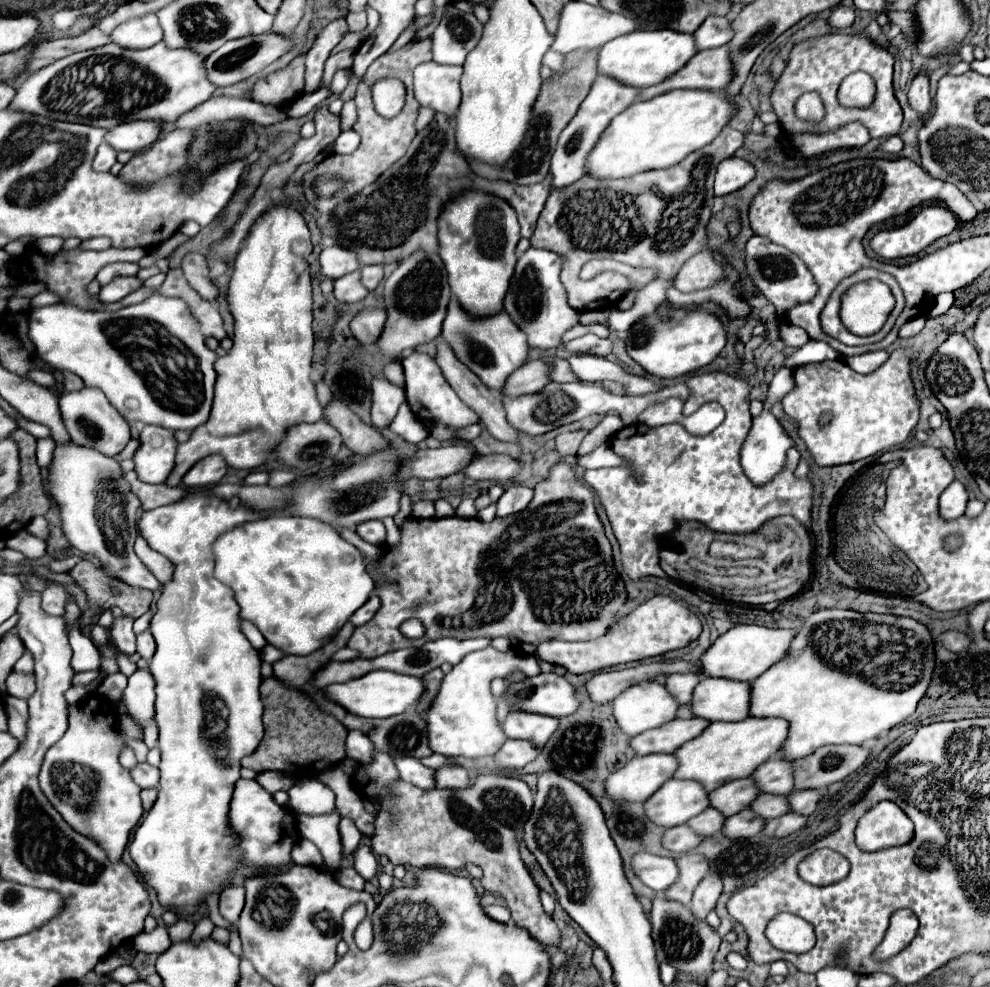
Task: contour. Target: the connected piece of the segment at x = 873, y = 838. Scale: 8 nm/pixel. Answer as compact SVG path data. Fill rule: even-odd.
M880 802L866 812L856 828L860 850L876 852L890 846L902 846L914 836L914 824L894 802Z

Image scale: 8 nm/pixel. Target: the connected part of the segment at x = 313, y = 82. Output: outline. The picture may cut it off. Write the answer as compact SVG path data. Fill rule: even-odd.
M344 18L332 20L318 36L314 46L306 52L306 92L312 92L320 86L324 62L328 60L332 48L342 40L348 32L348 24Z

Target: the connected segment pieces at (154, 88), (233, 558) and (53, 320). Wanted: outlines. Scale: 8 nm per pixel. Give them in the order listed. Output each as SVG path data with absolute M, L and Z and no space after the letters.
M164 42L144 50L128 50L118 44L106 44L94 50L76 52L28 74L10 108L20 108L22 112L40 116L54 116L54 120L100 126L104 130L132 120L176 122L182 114L206 102L216 90L216 86L208 80L204 60L206 54L198 54L190 48L172 50Z
M272 516L236 526L214 544L214 576L232 588L240 606L240 618L254 622L264 638L284 654L312 654L334 638L348 618L372 596L376 582L368 574L362 552L346 542L336 528L312 518Z
M162 294L148 296L144 302L120 308L116 312L92 312L74 304L54 304L30 308L28 336L36 354L56 370L72 372L84 380L86 386L96 386L106 394L114 408L128 420L142 420L170 430L194 430L210 416L214 382L216 382L216 352L206 346L206 336L200 332L200 322L188 312L188 304L180 298Z

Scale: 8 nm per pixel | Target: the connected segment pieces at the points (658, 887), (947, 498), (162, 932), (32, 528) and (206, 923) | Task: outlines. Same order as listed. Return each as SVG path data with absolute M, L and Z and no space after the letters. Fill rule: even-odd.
M642 852L640 856L632 858L632 868L634 868L634 874L656 892L664 892L678 878L678 866L674 858L652 856Z
M954 480L940 496L940 514L944 518L958 518L964 514L966 510L966 502L968 502L968 494L966 494L966 488Z
M160 924L152 932L142 932L140 936L136 936L134 948L140 952L156 952L156 954L166 952L170 948L170 938L168 938L166 926Z
M36 516L36 518L26 526L26 530L28 530L30 534L34 534L34 536L42 538L42 540L46 540L46 538L50 536L48 522L46 522L46 518L44 518L44 516Z
M202 918L202 920L196 924L196 928L194 928L192 936L190 936L190 938L192 938L192 944L200 944L202 940L210 938L212 930L214 930L214 924L212 924L212 920L208 920L208 918Z

